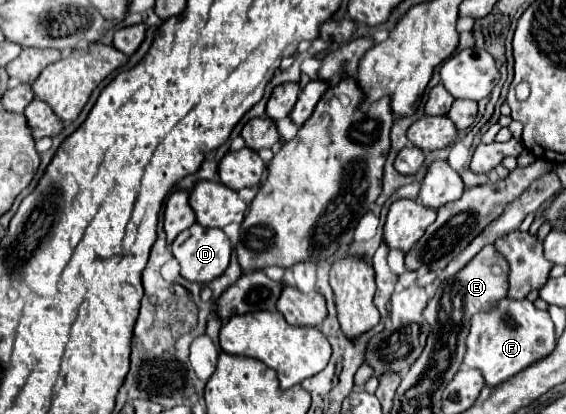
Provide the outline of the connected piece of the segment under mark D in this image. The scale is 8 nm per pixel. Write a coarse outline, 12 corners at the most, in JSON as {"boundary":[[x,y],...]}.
{"boundary":[[199,223],[171,251],[187,281],[209,283],[231,259],[229,237]]}

